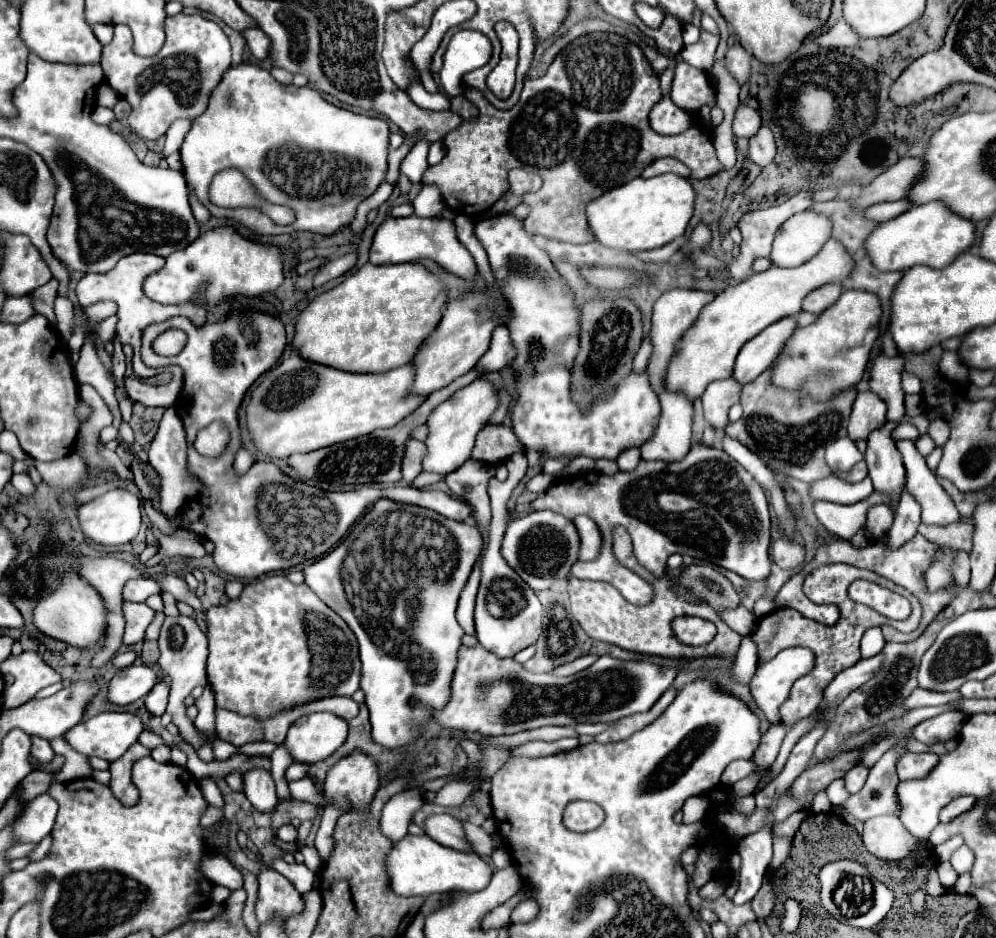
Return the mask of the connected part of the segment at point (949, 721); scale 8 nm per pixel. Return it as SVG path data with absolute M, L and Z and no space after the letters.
M944 712L940 716L934 716L930 720L924 720L922 724L916 726L914 738L922 744L938 744L938 742L948 742L956 740L964 720L968 720L966 712Z

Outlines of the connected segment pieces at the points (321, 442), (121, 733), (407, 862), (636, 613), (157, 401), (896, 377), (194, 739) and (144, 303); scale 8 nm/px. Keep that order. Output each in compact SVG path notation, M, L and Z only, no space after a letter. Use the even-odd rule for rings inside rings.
M292 354L250 388L248 430L256 448L276 460L360 438L378 428L392 428L426 400L426 396L410 394L414 372L416 366L408 362L380 374L354 374Z
M104 712L98 714L86 722L76 724L72 730L68 730L64 734L64 738L72 744L74 750L78 750L84 756L98 756L104 758L108 762L120 758L134 742L138 742L138 736L142 734L144 724L138 716L130 714L130 712Z
M426 834L422 836L404 836L398 840L386 858L386 870L388 880L392 886L392 892L398 896L422 896L431 894L446 894L446 892L478 892L484 890L492 878L492 870L486 862L480 860L478 854L464 854L456 852L452 848L440 846Z
M616 528L614 530L614 554L616 558L628 566L630 570L636 570L638 574L642 574L648 582L652 582L652 586L656 588L656 596L652 600L652 604L648 606L634 606L630 602L626 602L620 592L606 582L590 582L590 580L578 580L574 576L568 578L568 596L570 596L570 610L572 616L576 618L576 622L580 622L582 630L592 638L592 640L600 640L600 642L608 642L608 644L616 644L624 650L632 650L638 654L648 654L648 656L662 656L662 658L704 658L704 656L720 656L720 658L732 658L738 652L738 646L742 642L742 636L732 632L724 620L720 618L720 610L730 610L738 606L738 592L734 590L734 586L730 584L730 580L718 572L714 566L708 564L688 564L682 566L682 572L678 576L666 572L660 578L650 580L648 570L644 570L644 566L640 566L632 554L632 542L626 534L624 528ZM706 576L710 580L720 582L724 594L728 594L728 602L724 602L722 594L712 594L704 588L704 584L700 582L700 578ZM672 586L686 586L688 592L698 600L696 602L688 602L686 598L678 596ZM676 614L692 614L692 616L700 616L704 620L710 620L716 624L718 634L716 638L708 644L708 646L700 646L700 648L692 648L692 646L682 646L680 642L676 642L670 622L676 618Z
M168 366L168 368L158 368L158 370L170 370L172 372L172 382L164 384L164 386L146 386L140 384L132 378L124 378L124 388L128 392L128 396L134 402L140 402L144 406L176 406L178 394L182 390L182 368L180 366Z
M880 352L872 360L870 390L876 392L888 406L888 420L900 420L904 416L904 392L902 392L902 368L904 359L888 358Z
M176 616L176 618L166 618L160 630L160 638L158 638L158 646L160 646L160 658L158 658L158 668L162 670L162 674L166 674L172 680L170 686L170 700L168 700L168 708L166 712L172 714L172 722L178 726L180 736L194 748L198 750L204 744L202 734L196 730L194 722L186 716L186 706L184 706L184 698L190 696L190 692L196 686L206 686L206 658L208 658L208 640L204 636L204 632L198 628L198 624L186 616Z
M130 254L130 256L124 256L110 272L106 274L86 274L78 286L76 286L76 296L78 296L78 302L80 306L90 306L100 300L112 300L118 304L118 340L122 344L130 344L134 348L134 374L138 378L148 378L148 376L154 376L158 374L156 368L148 368L146 364L142 364L140 360L140 334L142 330L148 326L148 324L156 324L156 322L162 322L162 320L168 320L172 316L186 316L188 320L192 320L194 324L204 324L206 322L206 310L198 304L192 304L192 302L186 302L186 304L180 304L180 306L162 306L158 302L152 302L150 298L144 296L142 292L142 282L148 274L160 270L164 266L164 258L162 256L156 256L156 254Z

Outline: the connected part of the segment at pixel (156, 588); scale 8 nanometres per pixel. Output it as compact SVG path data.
M136 578L136 580L128 580L124 586L124 594L122 600L124 602L144 602L148 596L152 594L160 594L162 588L156 580L152 578Z

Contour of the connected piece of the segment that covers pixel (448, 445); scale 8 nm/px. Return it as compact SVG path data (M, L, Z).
M484 378L474 380L472 384L454 392L446 402L442 402L430 414L430 418L426 422L430 434L426 440L428 454L424 458L424 470L426 472L438 472L442 476L458 470L470 458L476 434L490 422L498 404L500 404L500 400L498 400L498 392L496 392L494 384L484 380Z

